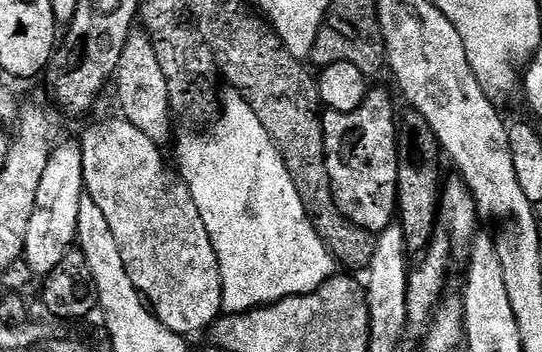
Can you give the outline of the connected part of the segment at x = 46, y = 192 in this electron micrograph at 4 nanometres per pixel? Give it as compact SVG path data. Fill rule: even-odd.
M59 143L54 153L48 158L44 178L40 178L40 190L36 190L36 206L32 210L32 222L28 222L28 238L24 261L35 277L44 278L64 258L64 254L75 247L78 231L76 217L80 214L79 203L84 195L82 183L82 150L77 143Z

